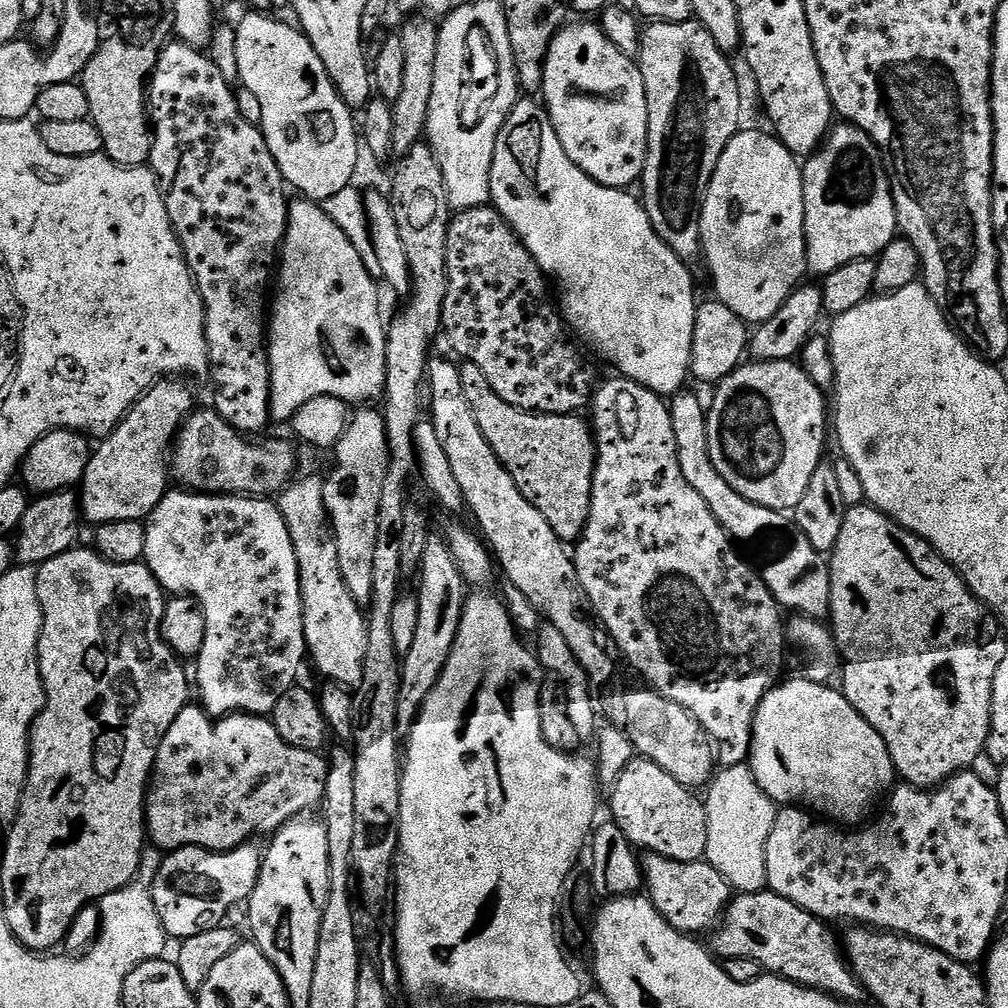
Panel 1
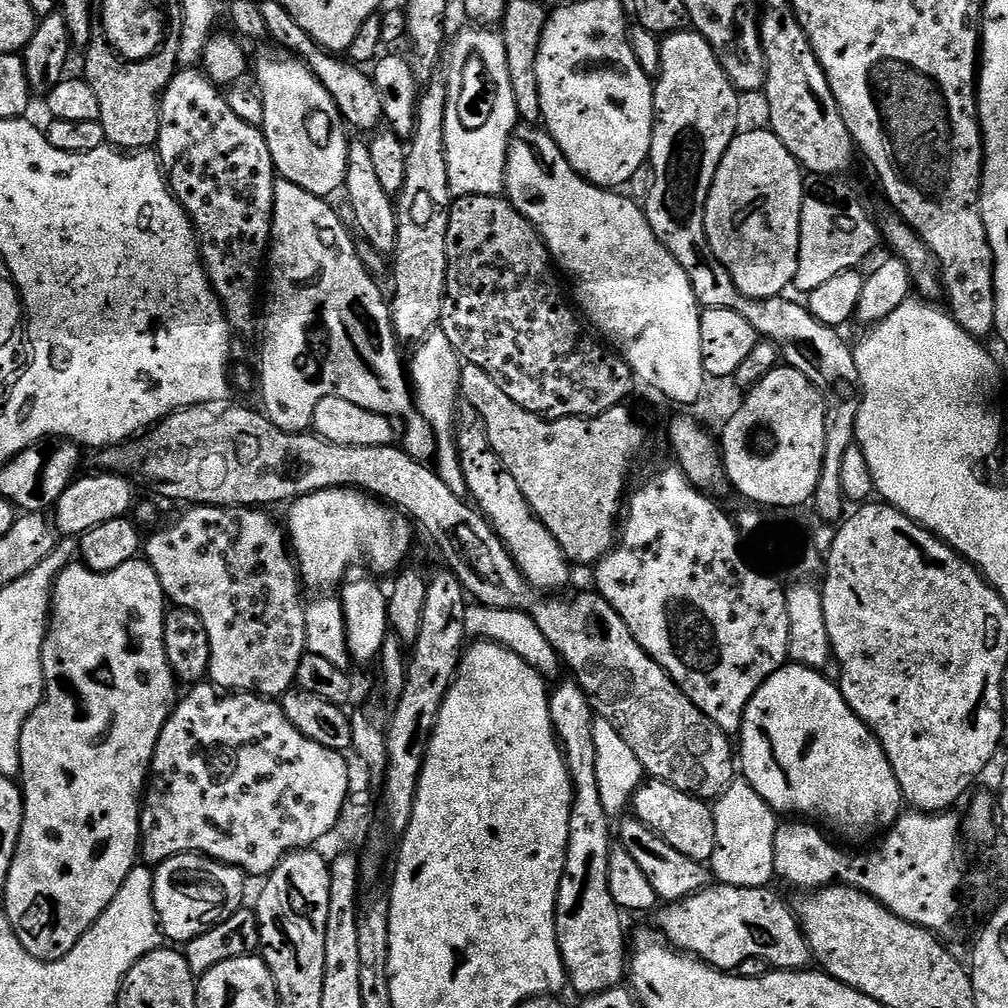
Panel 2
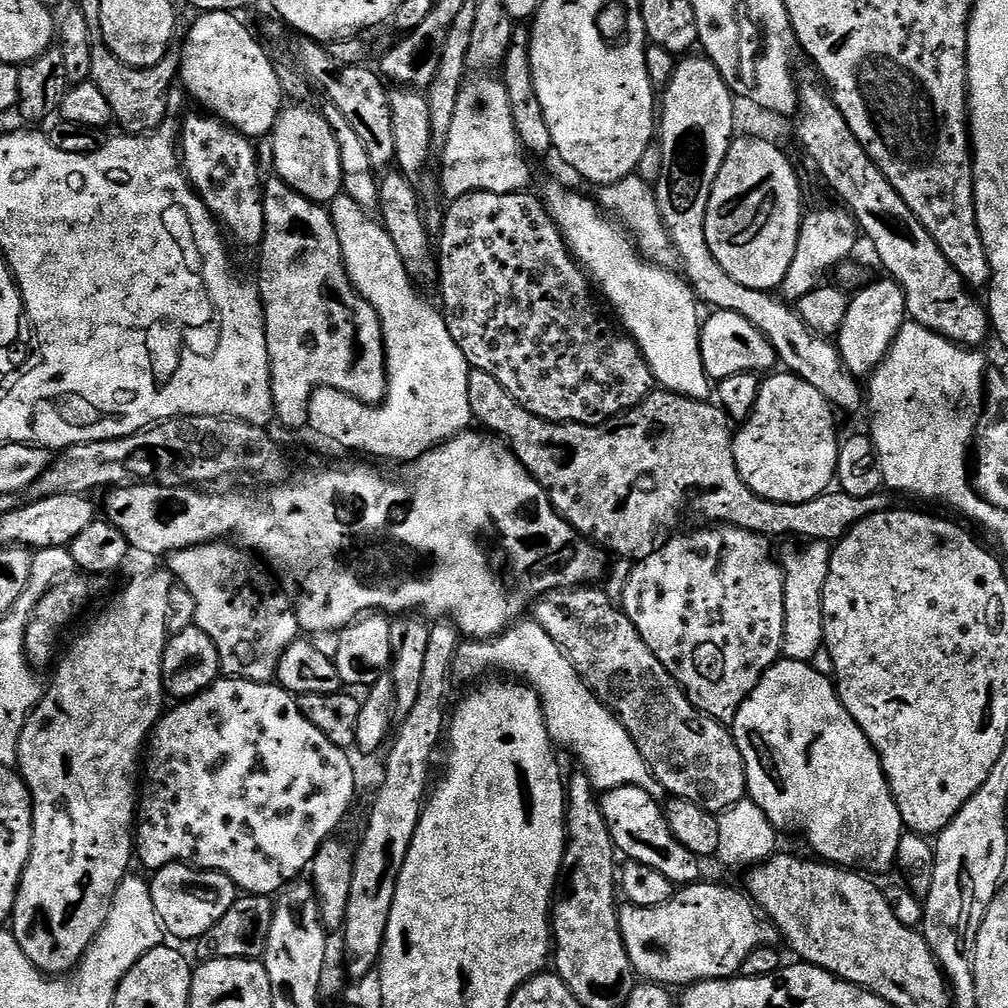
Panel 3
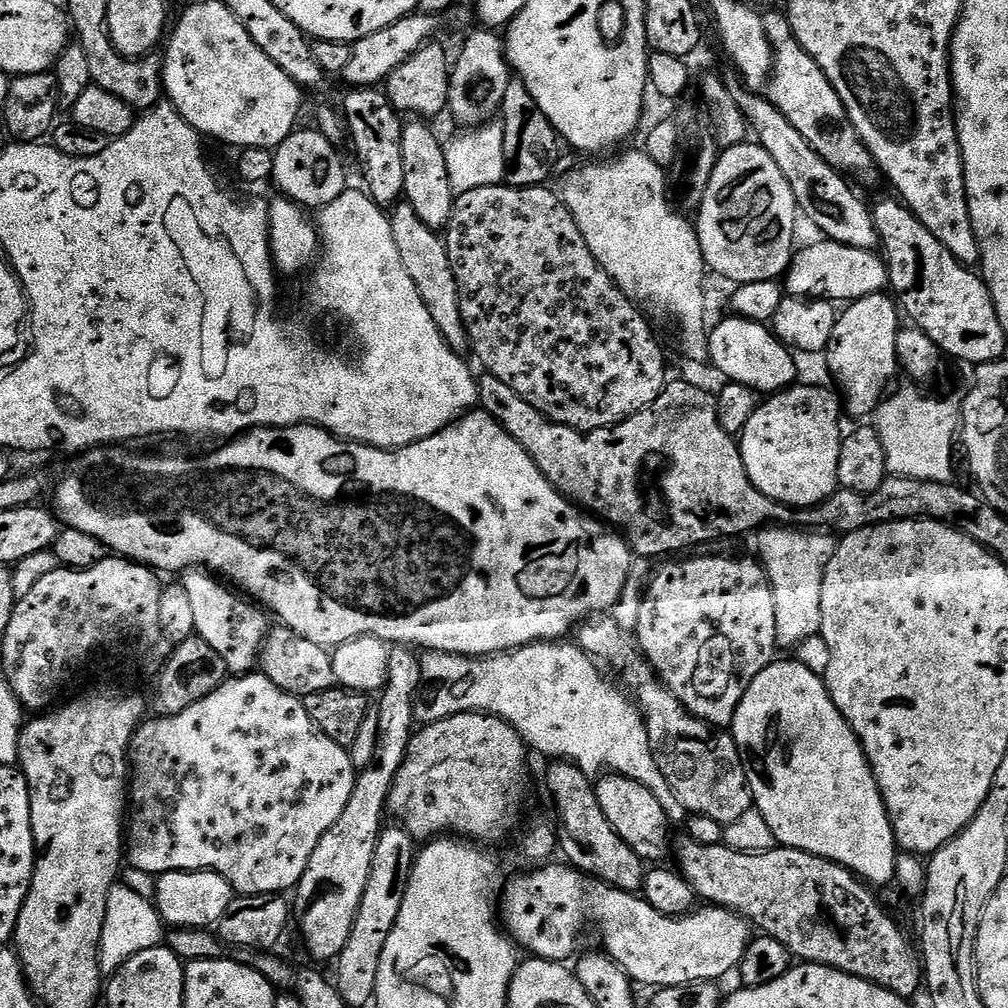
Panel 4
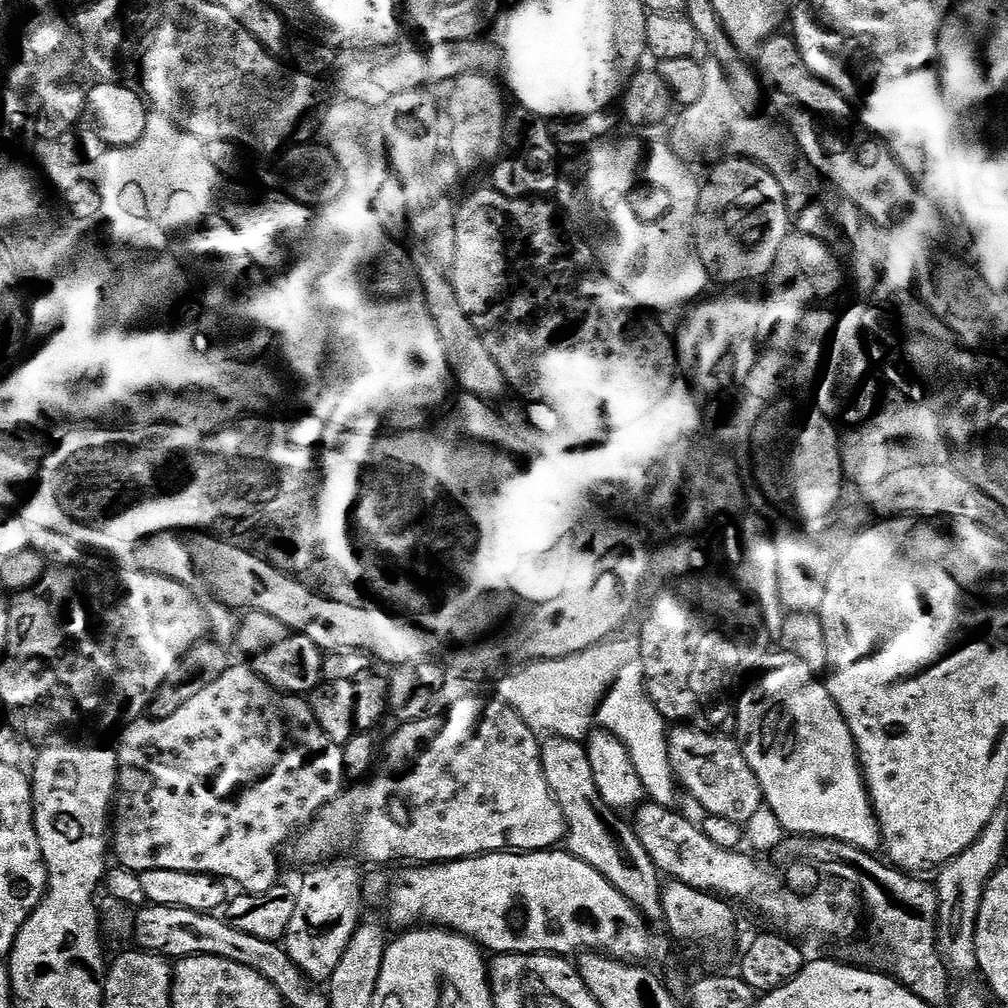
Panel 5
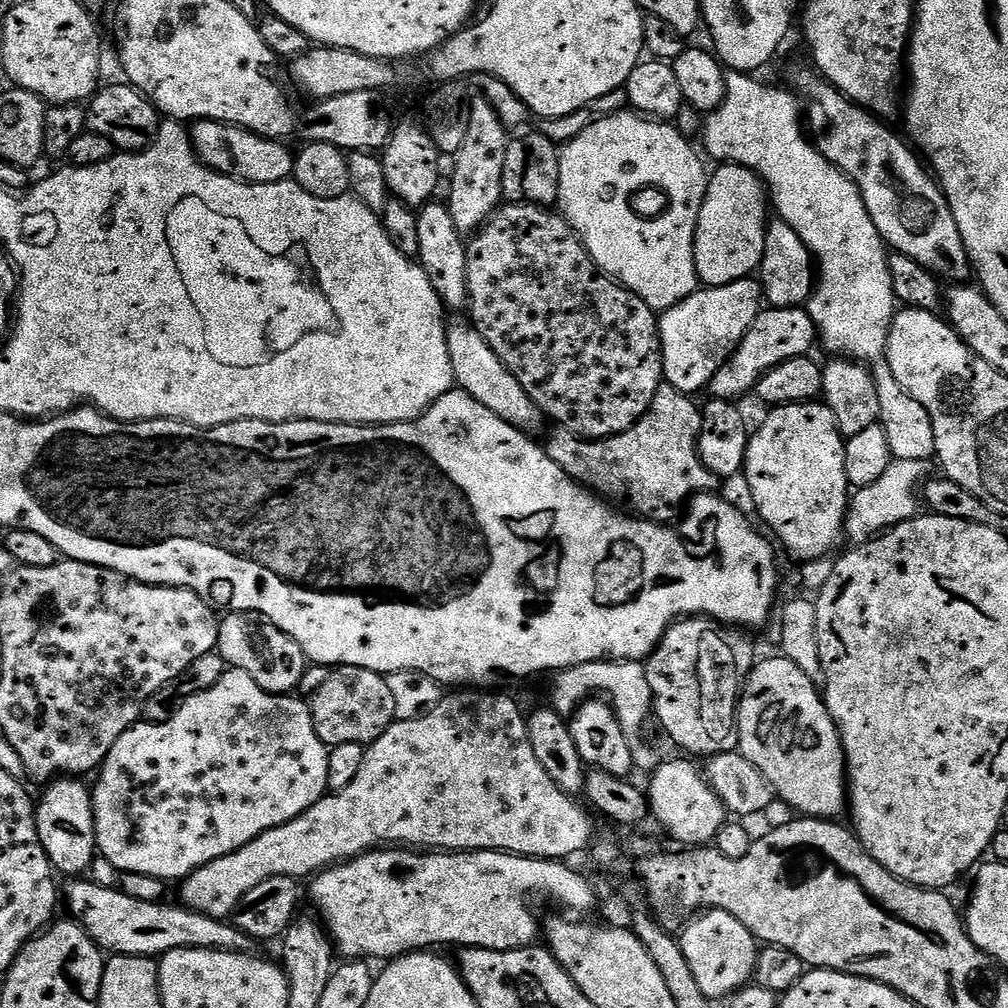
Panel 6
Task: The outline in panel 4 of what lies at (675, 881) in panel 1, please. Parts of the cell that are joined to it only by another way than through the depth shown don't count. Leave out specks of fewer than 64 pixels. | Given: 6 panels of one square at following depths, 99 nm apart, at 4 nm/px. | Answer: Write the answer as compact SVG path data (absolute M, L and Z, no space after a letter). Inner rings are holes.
M604 774L595 781L598 806L602 806L602 814L606 814L606 822L614 826L618 838L638 854L638 858L645 862L664 862L670 856L670 840L668 844L668 828L670 821L662 810L658 798L646 786L634 782L630 778L619 774Z

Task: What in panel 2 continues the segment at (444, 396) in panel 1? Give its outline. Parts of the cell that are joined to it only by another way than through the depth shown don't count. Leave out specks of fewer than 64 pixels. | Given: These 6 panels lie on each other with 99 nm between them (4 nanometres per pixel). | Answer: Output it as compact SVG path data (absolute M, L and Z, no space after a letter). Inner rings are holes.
M475 427L462 429L456 440L456 448L460 451L460 472L468 487L467 495L474 501L475 507L483 512L492 529L499 534L504 547L512 555L512 561L516 563L516 569L533 589L548 594L564 590L560 588L567 586L573 569L562 546L558 546L554 534L550 534L550 530L546 530L544 523L532 512L522 490L518 490L518 482L514 482L514 474L510 474L510 470L502 466L498 454L494 454L483 427Z

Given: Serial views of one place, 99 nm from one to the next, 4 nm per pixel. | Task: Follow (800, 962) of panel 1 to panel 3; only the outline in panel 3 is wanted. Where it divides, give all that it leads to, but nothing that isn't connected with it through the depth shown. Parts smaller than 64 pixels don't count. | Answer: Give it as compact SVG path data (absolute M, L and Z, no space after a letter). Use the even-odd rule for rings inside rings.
M697 882L673 891L662 906L634 906L625 903L619 909L620 933L630 954L630 962L637 977L653 984L691 986L701 980L726 980L735 977L742 962L755 948L771 948L778 940L771 920L752 902L752 897L724 884Z

